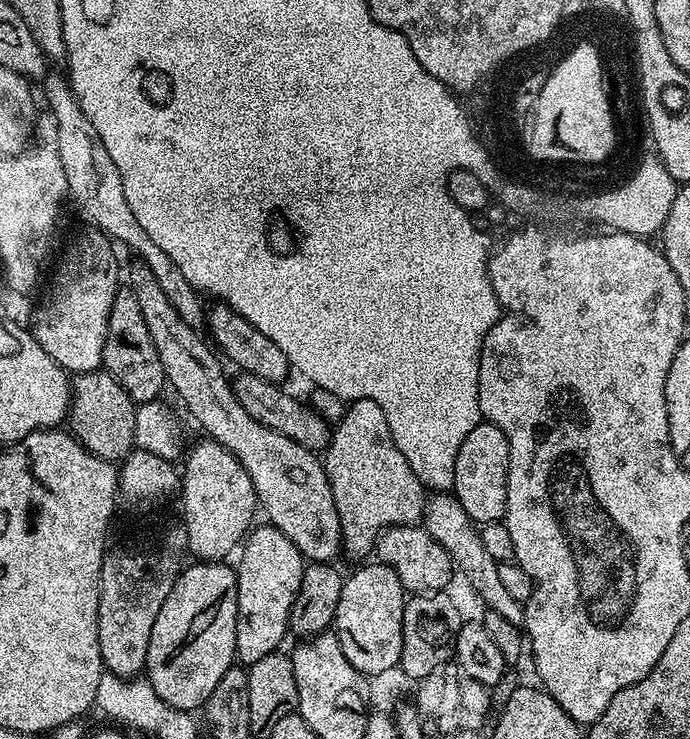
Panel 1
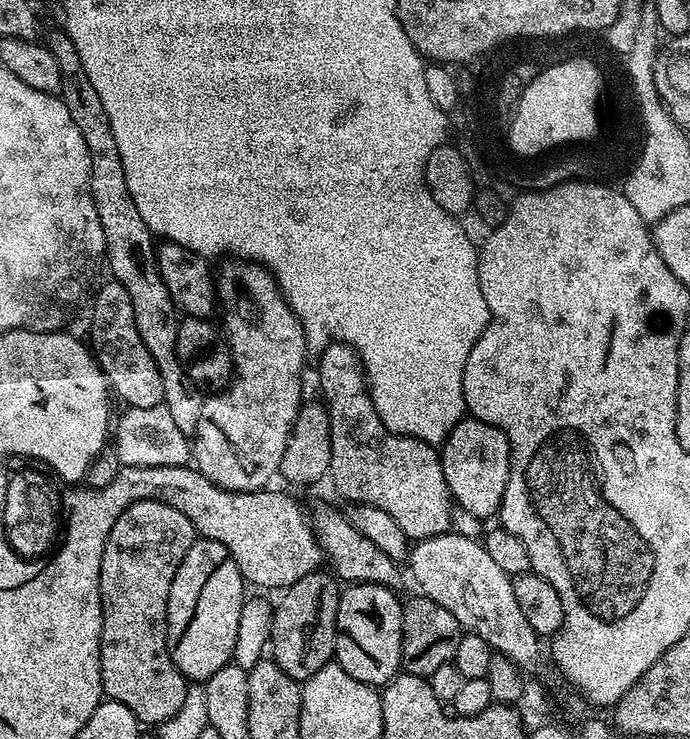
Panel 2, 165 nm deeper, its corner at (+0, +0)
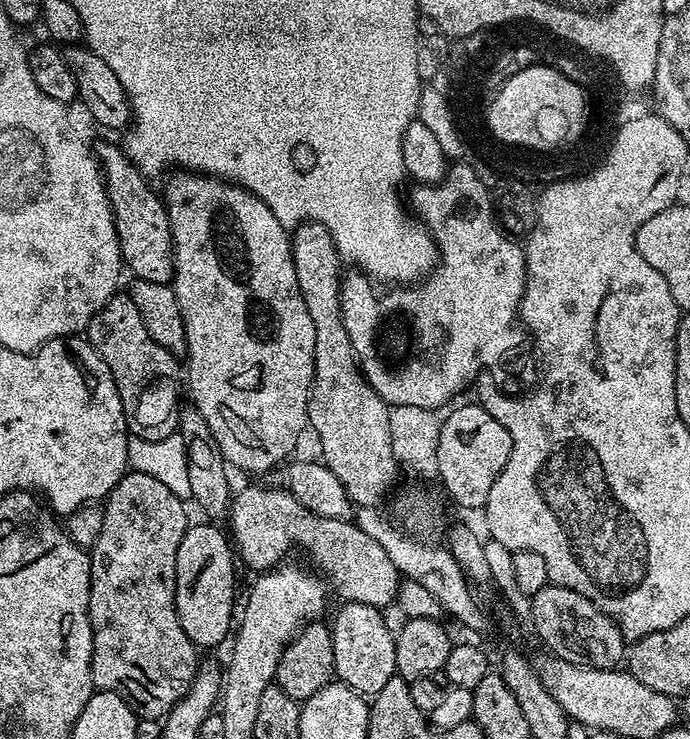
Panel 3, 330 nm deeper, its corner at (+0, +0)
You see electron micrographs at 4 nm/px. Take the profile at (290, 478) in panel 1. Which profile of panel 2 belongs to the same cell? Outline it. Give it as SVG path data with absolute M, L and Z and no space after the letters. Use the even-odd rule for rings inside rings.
M320 508L316 513L311 513L310 519L323 559L341 581L354 584L381 584L393 590L399 589L401 565L386 558L386 554L382 554L382 550L378 550L374 542L362 538L362 534L358 534L358 530L350 526L347 515L341 509L339 512L336 508Z

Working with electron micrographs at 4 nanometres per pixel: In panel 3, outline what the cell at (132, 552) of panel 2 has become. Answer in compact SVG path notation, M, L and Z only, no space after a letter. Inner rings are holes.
M129 470L124 473L124 477L116 483L114 490L108 493L103 501L102 532L90 549L92 569L90 570L88 617L92 627L92 687L102 692L118 694L118 698L122 698L122 702L126 702L137 717L145 720L160 720L167 716L169 710L184 697L186 690L190 690L190 682L194 682L194 674L198 667L198 649L190 642L190 638L186 638L186 630L182 630L182 622L178 622L176 613L178 546L182 546L182 538L188 533L190 527L190 519L188 520L188 512L184 509L184 504L185 501L181 497L170 494L170 489L162 486L162 482L157 482L155 478L150 478L150 474Z

